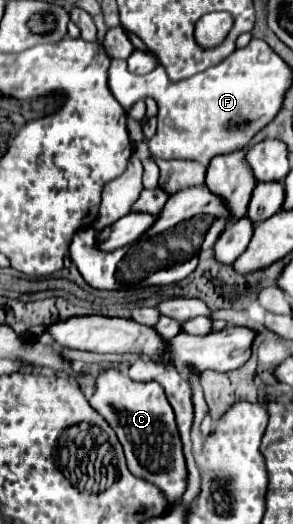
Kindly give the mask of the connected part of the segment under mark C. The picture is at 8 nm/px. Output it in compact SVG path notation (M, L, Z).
M108 370L96 378L96 392L90 398L90 404L100 412L108 424L118 434L118 440L124 448L128 470L168 492L170 500L176 500L184 494L188 482L186 458L182 452L180 432L176 428L172 406L160 384L156 382L134 382L122 376L116 370Z

